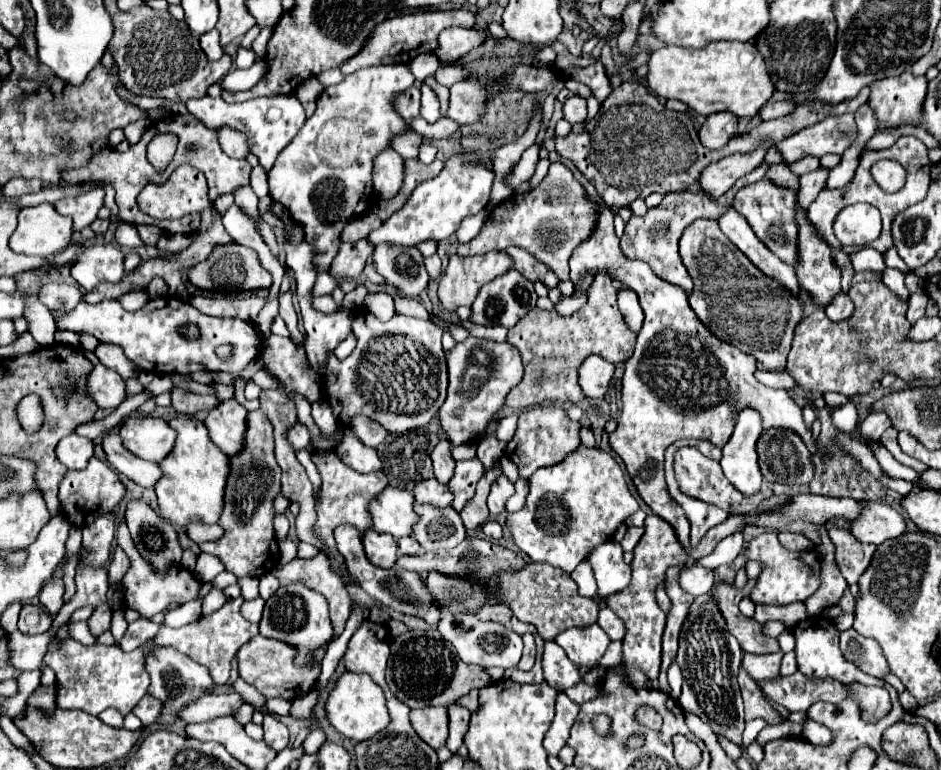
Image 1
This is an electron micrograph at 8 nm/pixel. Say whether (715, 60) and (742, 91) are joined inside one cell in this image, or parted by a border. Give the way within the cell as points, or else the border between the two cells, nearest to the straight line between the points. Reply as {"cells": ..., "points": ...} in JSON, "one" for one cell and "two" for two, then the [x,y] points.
{"cells":"one","points":[[734,73]]}

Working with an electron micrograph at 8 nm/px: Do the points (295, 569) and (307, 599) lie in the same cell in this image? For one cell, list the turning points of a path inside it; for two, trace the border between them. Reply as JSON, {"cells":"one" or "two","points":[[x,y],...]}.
{"cells":"two","points":[[279,587],[303,583],[305,587],[309,587],[322,594],[329,606],[329,617],[334,629],[333,638]]}

